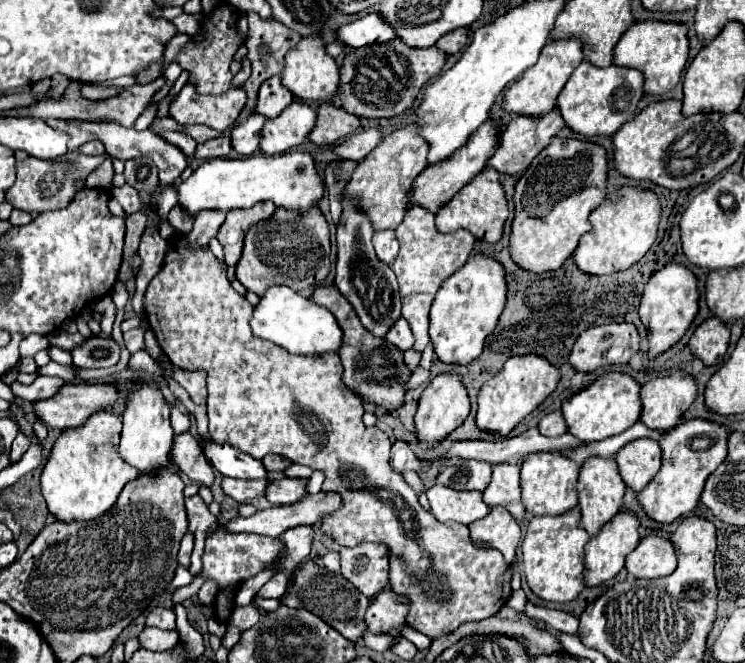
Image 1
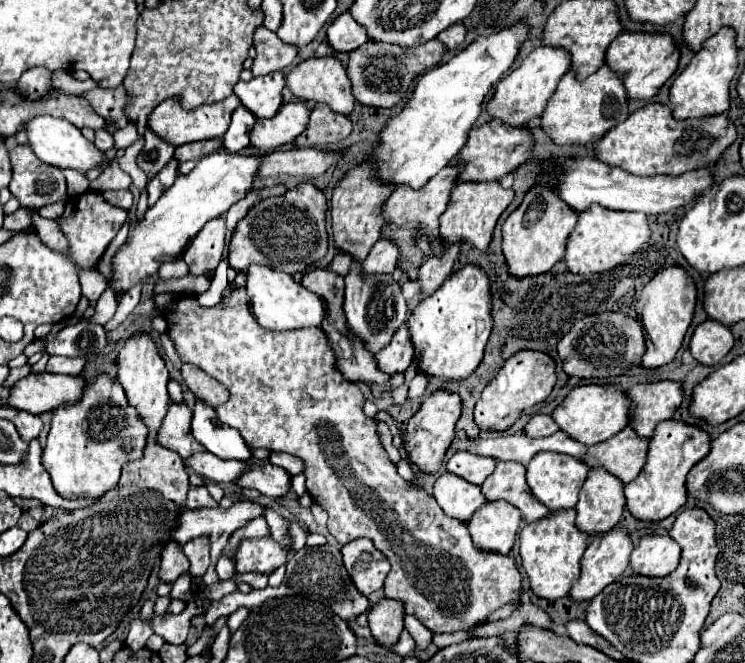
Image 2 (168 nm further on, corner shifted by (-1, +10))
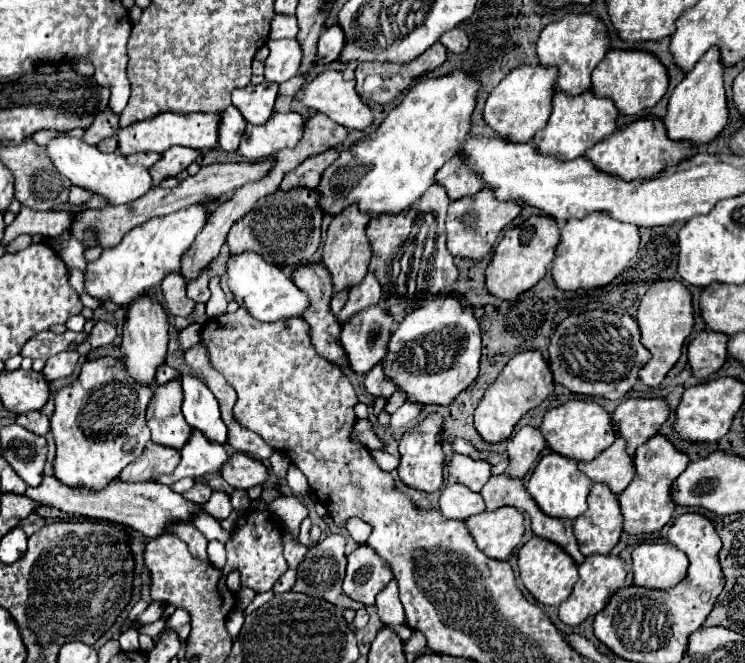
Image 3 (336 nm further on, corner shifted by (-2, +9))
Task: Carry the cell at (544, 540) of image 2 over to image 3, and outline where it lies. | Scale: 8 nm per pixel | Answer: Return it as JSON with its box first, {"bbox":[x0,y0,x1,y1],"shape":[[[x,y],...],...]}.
{"bbox":[518,535,580,607],"shape":[[[534,535],[530,541],[526,541],[520,547],[518,557],[520,557],[518,567],[520,567],[522,583],[526,585],[526,589],[534,595],[534,599],[538,603],[558,607],[562,601],[568,599],[568,595],[570,595],[570,591],[572,591],[572,587],[580,575],[578,575],[576,561],[560,545]]]}

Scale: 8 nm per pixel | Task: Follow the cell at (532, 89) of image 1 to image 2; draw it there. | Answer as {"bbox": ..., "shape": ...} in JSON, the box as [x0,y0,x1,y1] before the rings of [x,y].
{"bbox":[487,46,571,128],"shape":[[[547,46],[535,48],[521,62],[519,68],[515,68],[513,72],[509,72],[505,78],[499,80],[499,84],[495,88],[495,94],[487,104],[489,116],[499,118],[503,124],[513,126],[513,128],[521,128],[529,120],[539,118],[545,110],[547,100],[557,90],[557,84],[559,84],[561,76],[569,70],[569,58],[571,56],[567,56],[561,48],[547,48]]]}

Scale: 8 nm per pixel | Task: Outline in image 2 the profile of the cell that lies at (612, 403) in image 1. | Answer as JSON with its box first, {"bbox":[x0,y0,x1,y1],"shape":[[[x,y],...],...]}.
{"bbox":[553,386,629,446],"shape":[[[579,386],[573,388],[567,398],[553,410],[553,420],[569,438],[593,446],[603,440],[609,440],[629,424],[629,406],[627,396],[615,386]]]}

